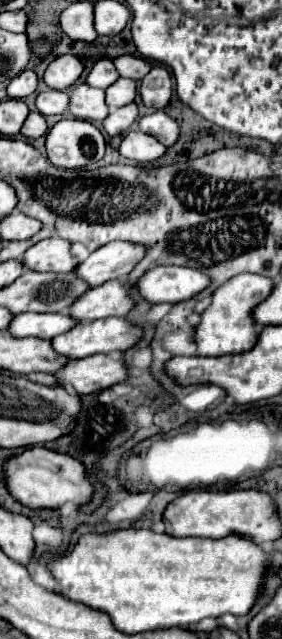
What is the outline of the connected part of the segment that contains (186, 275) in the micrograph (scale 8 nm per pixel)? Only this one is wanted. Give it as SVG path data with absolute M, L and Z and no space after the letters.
M158 266L152 268L138 282L138 292L144 300L152 304L160 304L160 302L176 304L194 298L208 286L210 286L210 278L196 268Z

